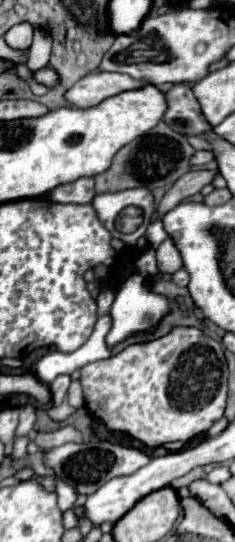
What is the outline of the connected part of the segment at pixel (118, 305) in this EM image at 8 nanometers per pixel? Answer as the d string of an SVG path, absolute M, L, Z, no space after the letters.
M141 274L129 276L129 278L123 282L123 286L119 288L119 292L117 292L117 296L115 296L115 302L113 302L111 310L109 310L111 330L109 330L109 334L107 334L107 338L105 338L107 346L113 350L119 342L127 340L127 338L133 336L133 334L153 332L153 330L157 328L159 320L163 320L169 312L171 312L171 306L169 306L167 296L157 294L157 292L151 288L149 280L145 280Z

